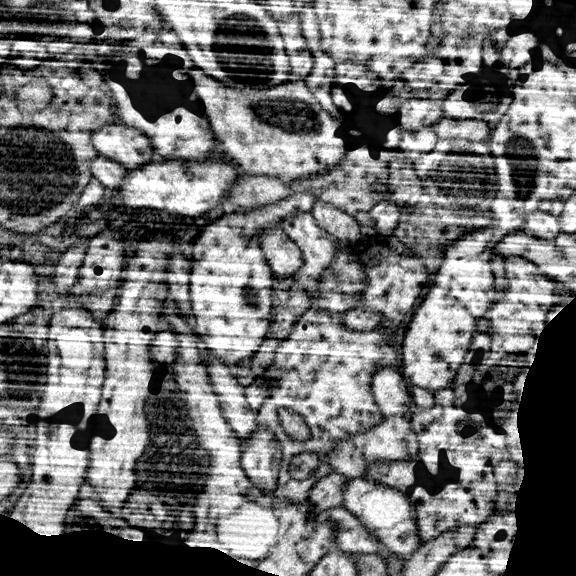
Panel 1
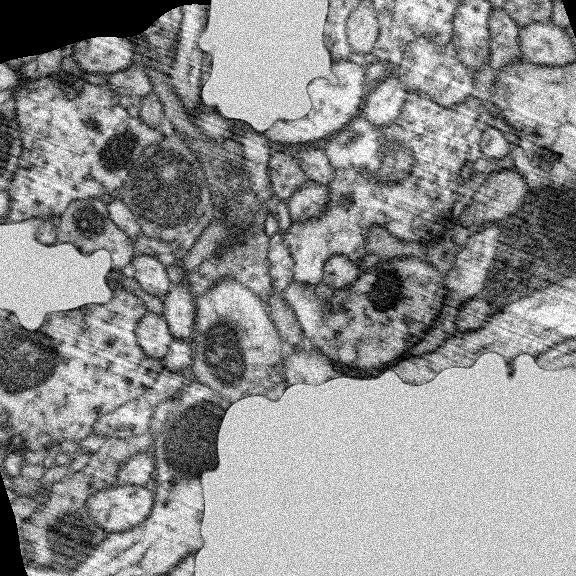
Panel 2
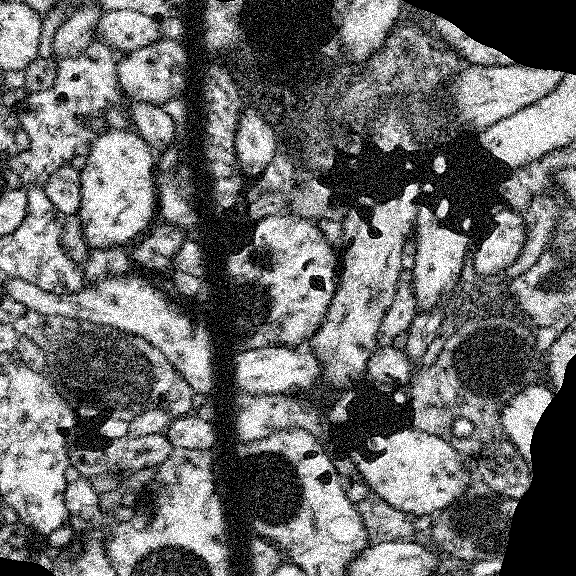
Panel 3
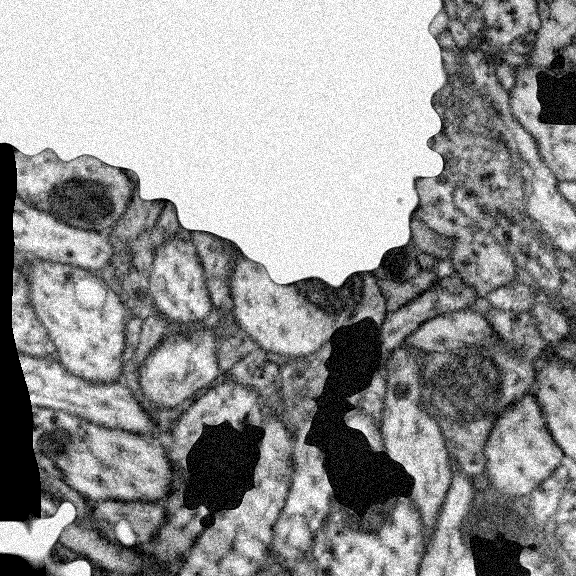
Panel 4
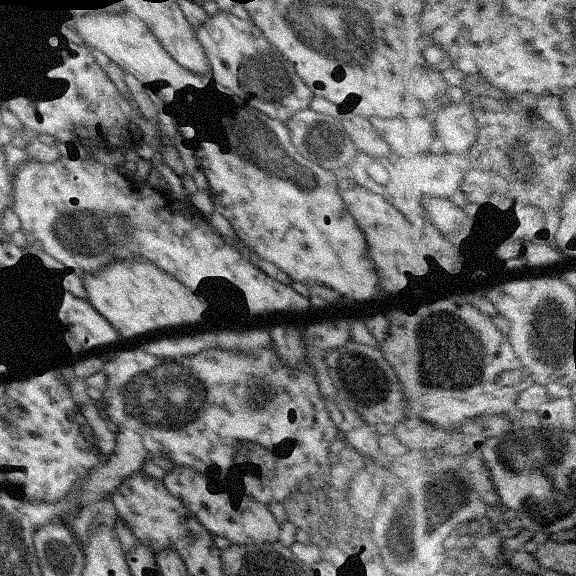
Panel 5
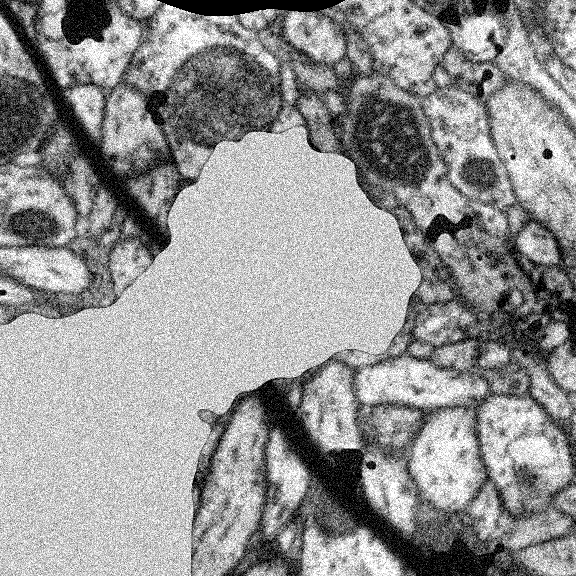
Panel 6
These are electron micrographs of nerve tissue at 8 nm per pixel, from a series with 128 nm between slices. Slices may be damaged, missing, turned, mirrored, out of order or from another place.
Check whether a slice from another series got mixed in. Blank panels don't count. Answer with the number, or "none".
5

